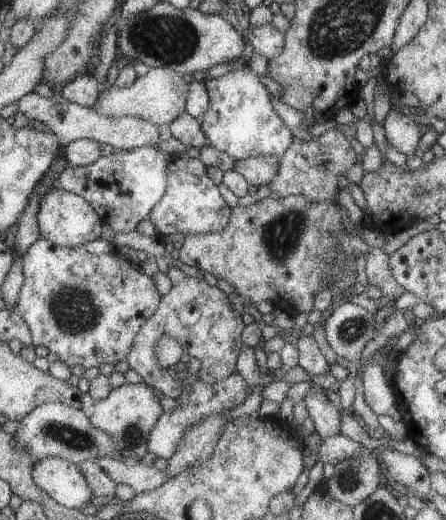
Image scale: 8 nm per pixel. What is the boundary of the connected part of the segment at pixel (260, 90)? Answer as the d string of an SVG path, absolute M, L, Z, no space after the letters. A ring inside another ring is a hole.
M248 65L234 69L218 79L211 79L206 74L200 78L210 95L208 111L200 120L209 146L228 153L238 162L257 156L282 157L294 143L290 129L272 107L270 92Z

